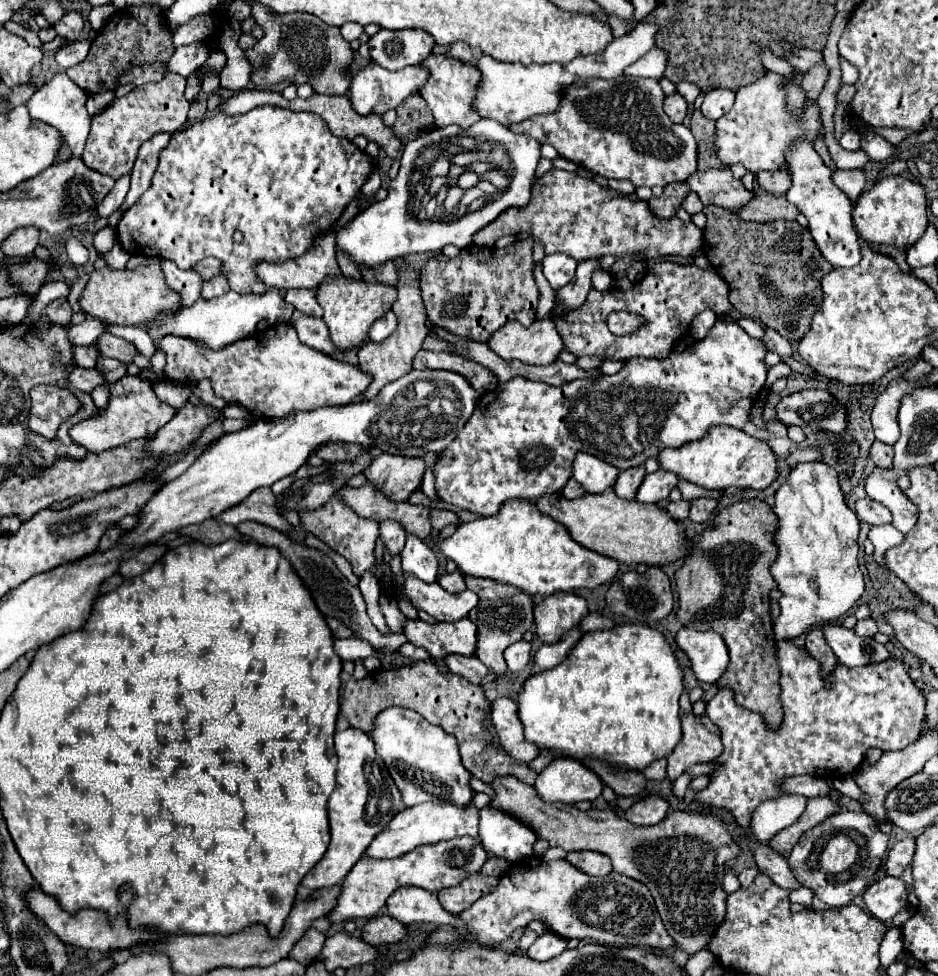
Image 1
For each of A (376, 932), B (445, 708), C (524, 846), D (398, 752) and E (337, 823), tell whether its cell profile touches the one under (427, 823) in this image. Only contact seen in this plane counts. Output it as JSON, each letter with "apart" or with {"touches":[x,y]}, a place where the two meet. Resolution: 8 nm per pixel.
{"A":"apart","B":"apart","C":{"touches":[478,823]},"D":{"touches":[439,802]},"E":{"touches":[382,829]}}

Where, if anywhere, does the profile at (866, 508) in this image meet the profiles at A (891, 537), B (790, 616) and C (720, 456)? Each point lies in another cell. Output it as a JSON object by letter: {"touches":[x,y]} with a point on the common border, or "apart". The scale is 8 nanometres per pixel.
{"A":{"touches":[881,523]},"B":{"touches":[857,516]},"C":"apart"}

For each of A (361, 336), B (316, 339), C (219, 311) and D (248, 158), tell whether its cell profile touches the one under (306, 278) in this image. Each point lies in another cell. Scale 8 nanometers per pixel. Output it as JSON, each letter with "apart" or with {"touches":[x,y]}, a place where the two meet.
{"A":{"touches":[327,277]},"B":"apart","C":{"touches":[275,287]},"D":{"touches":[286,260]}}

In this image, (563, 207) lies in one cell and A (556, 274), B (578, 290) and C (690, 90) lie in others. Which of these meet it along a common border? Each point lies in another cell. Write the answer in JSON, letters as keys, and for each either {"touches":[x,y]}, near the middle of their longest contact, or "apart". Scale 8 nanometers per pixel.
{"A":{"touches":[564,253]},"B":{"touches":[589,257]},"C":"apart"}

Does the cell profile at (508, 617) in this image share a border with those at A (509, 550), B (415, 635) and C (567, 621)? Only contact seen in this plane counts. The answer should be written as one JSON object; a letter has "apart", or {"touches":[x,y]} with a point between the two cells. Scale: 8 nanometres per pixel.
{"A":{"touches":[526,592]},"B":{"touches":[476,633]},"C":{"touches":[533,617]}}

